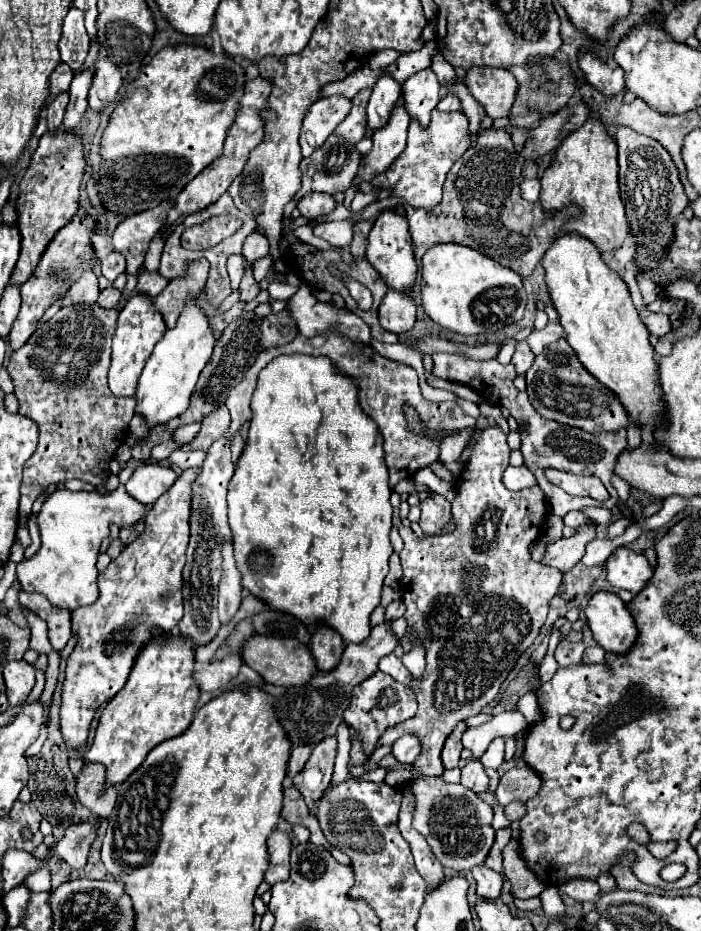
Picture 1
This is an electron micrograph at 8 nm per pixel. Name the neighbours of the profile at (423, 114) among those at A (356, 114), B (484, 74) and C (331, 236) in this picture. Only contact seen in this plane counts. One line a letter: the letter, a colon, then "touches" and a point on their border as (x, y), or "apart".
A: apart
B: apart
C: apart

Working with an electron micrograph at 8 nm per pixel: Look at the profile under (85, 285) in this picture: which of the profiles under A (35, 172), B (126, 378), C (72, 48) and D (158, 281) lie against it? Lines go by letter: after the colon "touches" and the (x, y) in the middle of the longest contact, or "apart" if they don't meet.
A: apart
B: apart
C: apart
D: apart

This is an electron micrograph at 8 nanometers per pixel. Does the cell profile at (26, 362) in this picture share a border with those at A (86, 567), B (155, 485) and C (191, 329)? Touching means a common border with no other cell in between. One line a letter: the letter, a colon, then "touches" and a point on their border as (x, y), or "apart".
A: touches (100, 492)
B: apart
C: touches (135, 404)

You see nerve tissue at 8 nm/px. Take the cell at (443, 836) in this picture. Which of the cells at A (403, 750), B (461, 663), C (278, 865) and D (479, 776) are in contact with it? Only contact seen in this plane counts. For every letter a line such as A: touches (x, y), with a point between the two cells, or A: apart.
A: apart
B: touches (426, 777)
C: apart
D: touches (468, 789)

